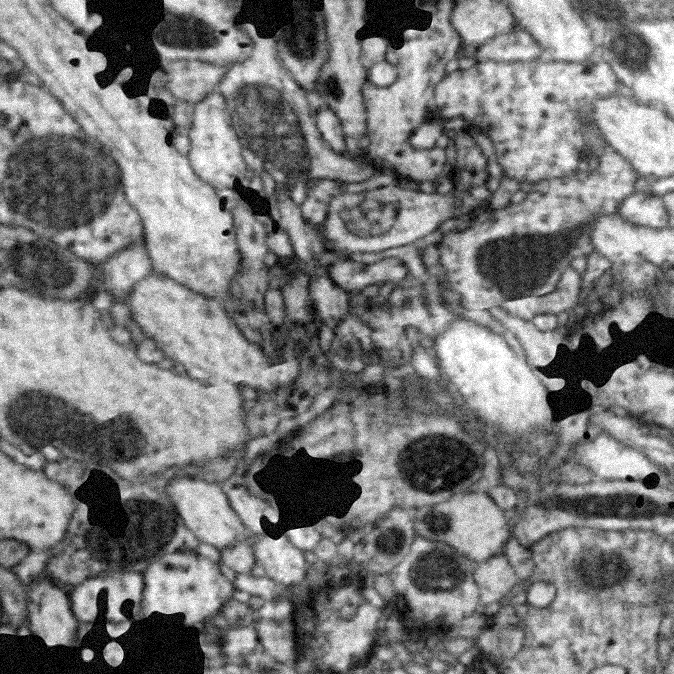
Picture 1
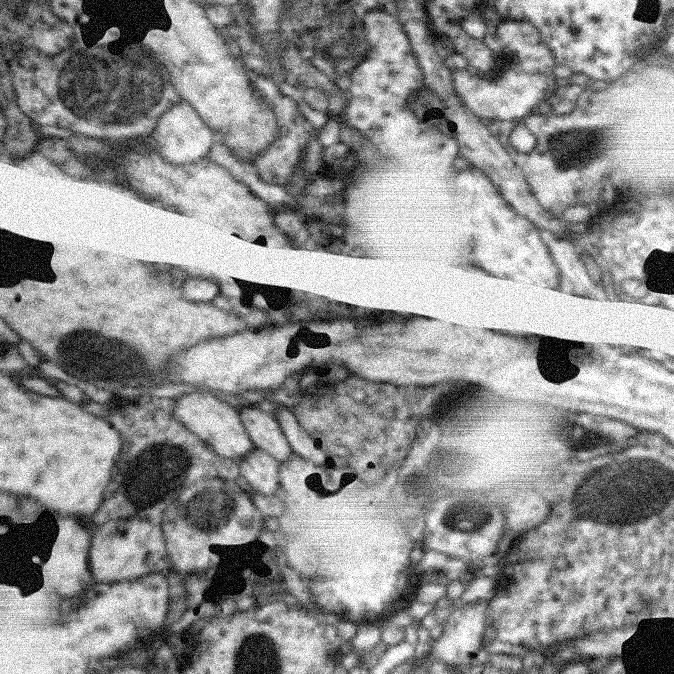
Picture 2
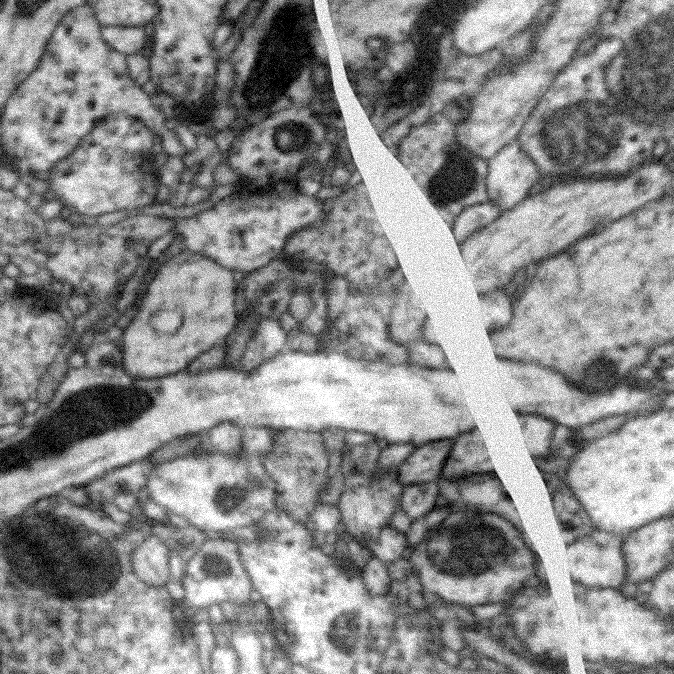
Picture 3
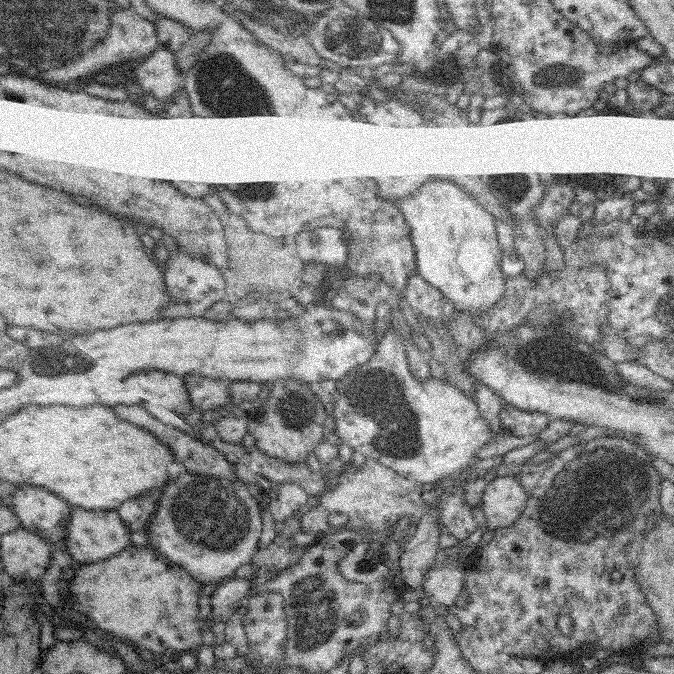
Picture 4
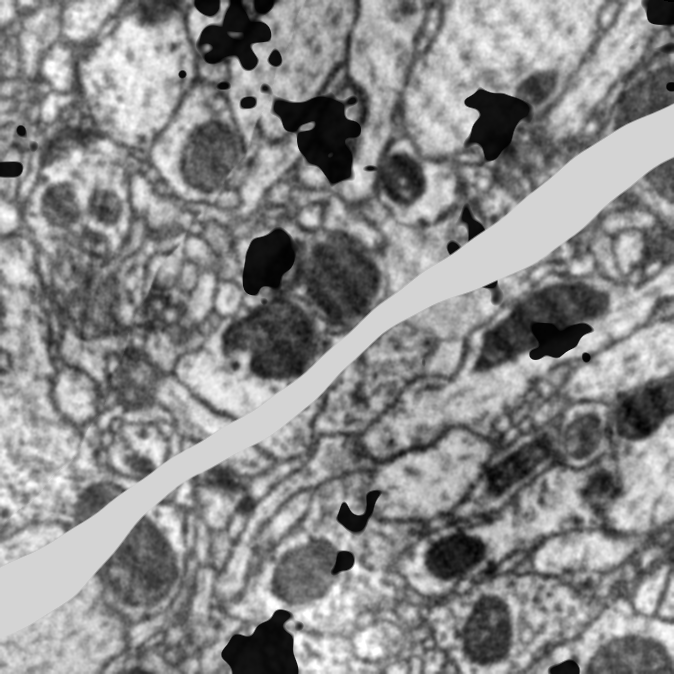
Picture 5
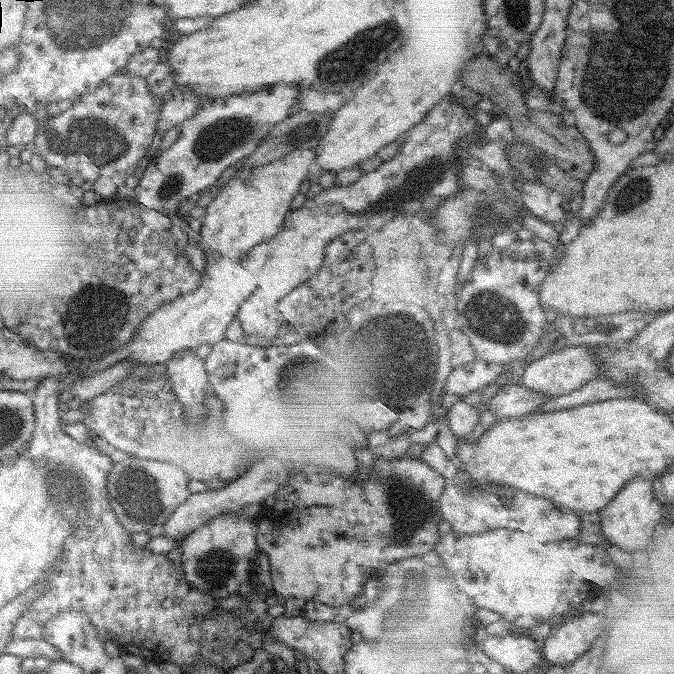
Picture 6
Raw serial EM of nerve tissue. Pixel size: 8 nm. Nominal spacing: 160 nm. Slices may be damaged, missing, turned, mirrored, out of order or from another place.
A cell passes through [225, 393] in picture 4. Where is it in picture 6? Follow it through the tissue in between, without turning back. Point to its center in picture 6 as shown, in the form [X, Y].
[512, 401]

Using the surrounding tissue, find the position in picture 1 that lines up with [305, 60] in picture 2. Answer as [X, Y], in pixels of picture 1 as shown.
[252, 166]

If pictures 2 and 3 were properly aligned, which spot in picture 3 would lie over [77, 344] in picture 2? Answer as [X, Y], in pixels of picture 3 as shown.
[613, 363]

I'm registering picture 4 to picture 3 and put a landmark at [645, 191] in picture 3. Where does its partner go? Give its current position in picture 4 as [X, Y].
[23, 164]

